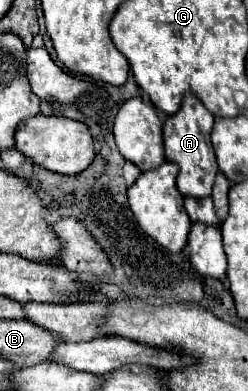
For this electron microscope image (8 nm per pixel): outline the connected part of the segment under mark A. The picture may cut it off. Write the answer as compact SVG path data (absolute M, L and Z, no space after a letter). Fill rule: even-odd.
M192 93L184 95L180 111L176 115L170 115L166 119L166 123L164 123L164 153L166 153L166 161L178 165L180 171L178 171L176 187L178 187L178 191L184 197L192 197L192 199L210 197L210 191L212 191L212 185L214 185L214 177L218 173L214 149L212 149L212 143L210 143L212 125L214 125L214 117L202 105L202 101L198 101L198 97L194 97Z

